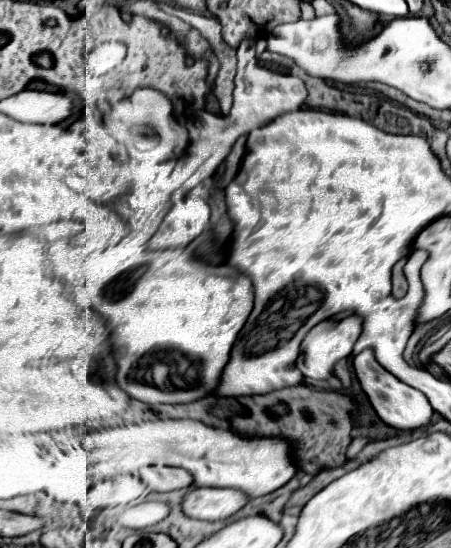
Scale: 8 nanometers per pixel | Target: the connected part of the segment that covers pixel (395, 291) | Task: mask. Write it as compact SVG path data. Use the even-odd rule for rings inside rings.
M400 259L394 269L392 269L392 295L396 299L400 299L406 295L406 289L408 289L408 283L406 283L406 277L402 273L402 267L404 267L406 259Z

